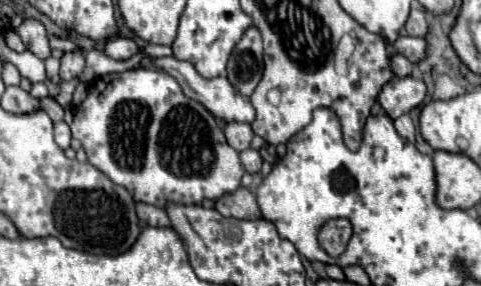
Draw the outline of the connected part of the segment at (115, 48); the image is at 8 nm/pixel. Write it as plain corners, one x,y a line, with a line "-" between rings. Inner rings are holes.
111,38
105,42
103,52
113,60
129,60
135,52
139,52
139,46
129,38

